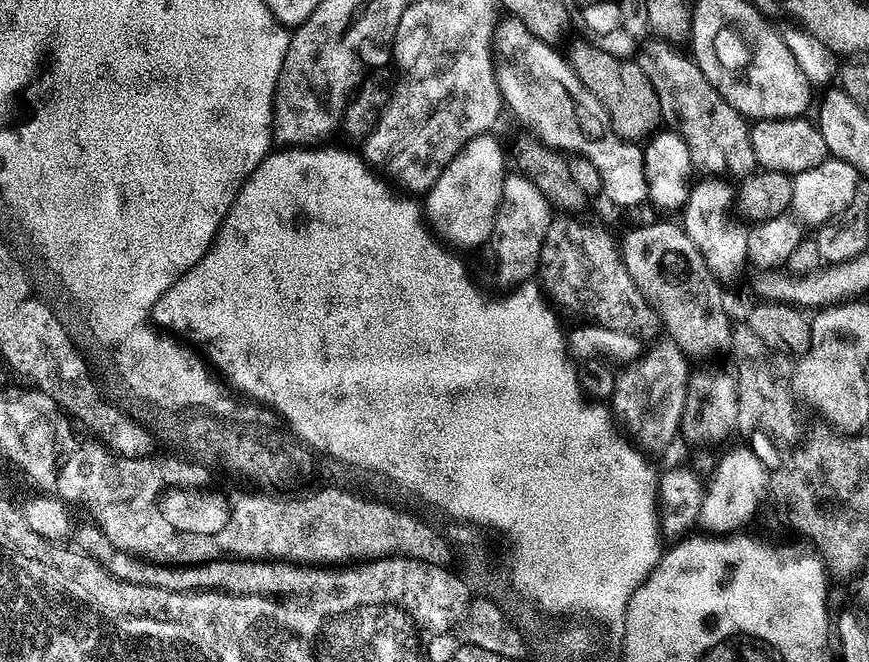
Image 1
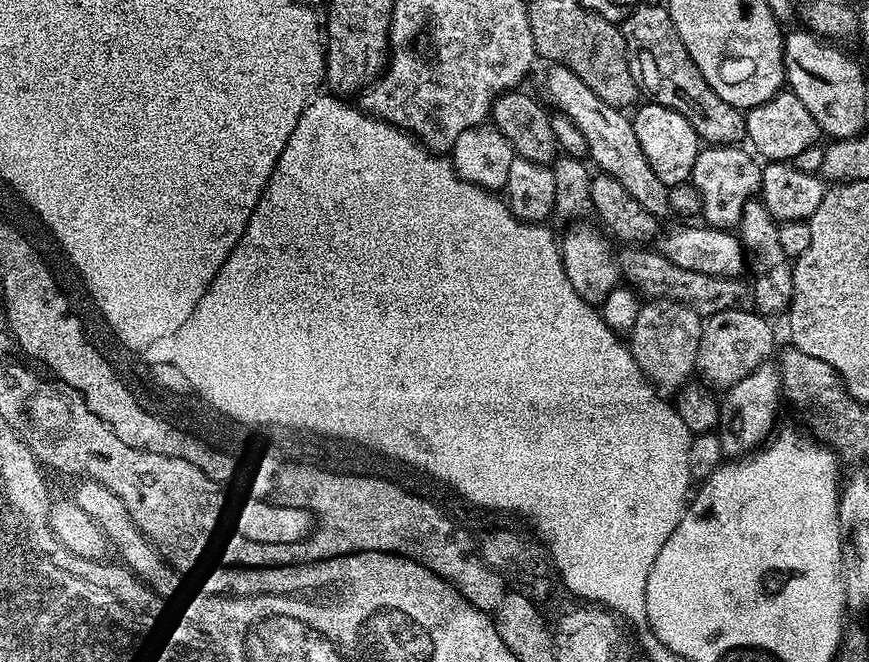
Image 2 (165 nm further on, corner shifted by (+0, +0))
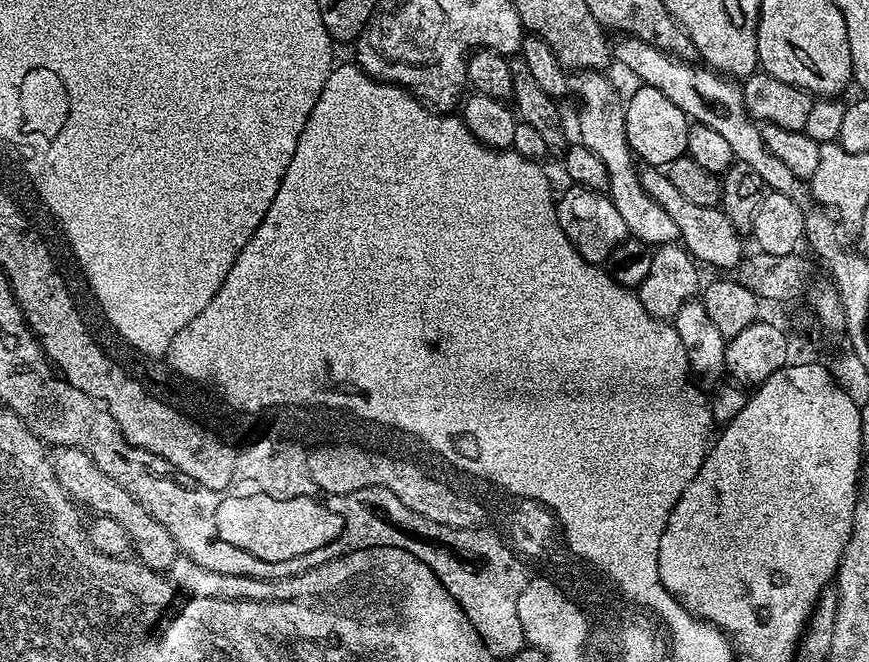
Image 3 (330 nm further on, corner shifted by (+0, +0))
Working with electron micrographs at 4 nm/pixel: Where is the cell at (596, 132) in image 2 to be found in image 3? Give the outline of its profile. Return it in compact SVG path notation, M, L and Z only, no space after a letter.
M644 166L639 169L642 190L650 194L670 218L674 218L674 226L678 226L680 240L688 250L689 256L695 258L701 265L710 264L714 268L732 268L739 265L746 249L742 241L741 233L736 231L736 227L730 222L730 218L719 207L707 208L698 206L694 202L689 202L687 198L682 198L679 190L670 183L670 178L659 167Z

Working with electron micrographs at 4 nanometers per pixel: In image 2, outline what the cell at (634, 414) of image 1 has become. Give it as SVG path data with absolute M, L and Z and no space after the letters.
M674 300L641 303L630 333L630 347L644 375L661 393L675 393L689 383L691 376L688 375L696 372L696 355L703 329L701 313L688 304L677 304Z

